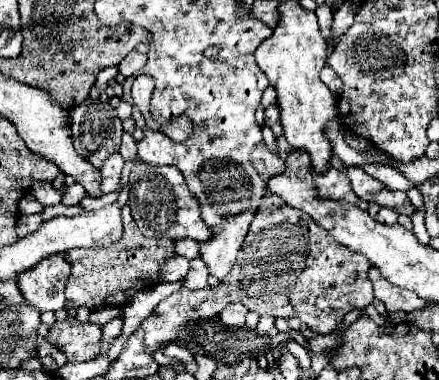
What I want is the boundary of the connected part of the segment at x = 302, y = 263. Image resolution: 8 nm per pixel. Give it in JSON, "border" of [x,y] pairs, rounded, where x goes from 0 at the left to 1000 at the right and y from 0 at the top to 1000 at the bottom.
{"border":[[[626,513],[599,518],[540,676],[522,739],[453,766],[412,755],[349,813],[321,850],[330,871],[330,924],[339,934],[403,903],[412,866],[444,855],[449,834],[485,839],[522,797],[554,797],[585,829],[677,834],[727,882],[749,882],[786,824],[831,813],[850,792],[850,755],[841,734],[831,734],[845,703],[841,682],[813,671],[813,661],[795,661],[795,650],[777,650],[708,566],[649,539],[649,529]]]}

